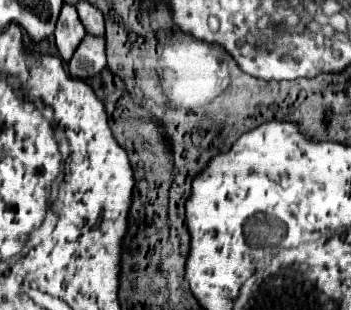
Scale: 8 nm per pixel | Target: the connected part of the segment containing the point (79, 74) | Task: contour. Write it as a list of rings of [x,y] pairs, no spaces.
[[[87,34],[69,60],[69,72],[75,78],[89,78],[99,74],[105,64],[105,38],[95,38]]]

